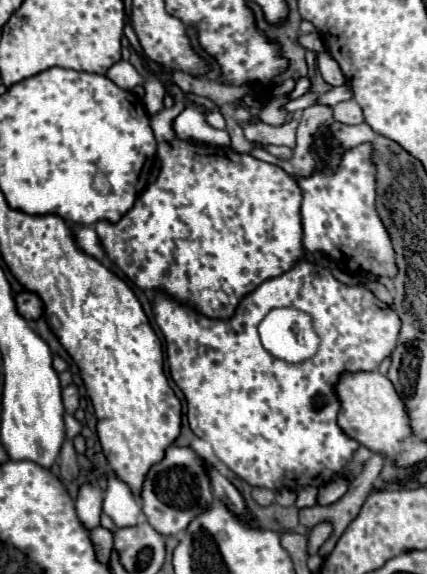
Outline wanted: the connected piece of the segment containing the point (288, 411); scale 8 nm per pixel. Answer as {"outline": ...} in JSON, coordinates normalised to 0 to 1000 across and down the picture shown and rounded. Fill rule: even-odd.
{"outline":[[[698,455],[679,472],[670,472],[665,479],[646,483],[646,486],[628,486],[618,490],[590,514],[581,514],[571,521],[571,528],[562,528],[562,535],[553,538],[548,552],[534,556],[534,559],[506,559],[506,556],[487,556],[478,549],[468,549],[459,538],[440,535],[440,531],[422,531],[412,528],[403,517],[393,517],[389,510],[365,510],[361,517],[361,549],[365,549],[365,563],[389,591],[389,622],[393,622],[393,636],[398,636],[398,653],[407,660],[407,667],[426,678],[431,692],[436,692],[436,702],[440,702],[440,737],[445,737],[445,747],[482,765],[506,796],[529,807],[534,817],[543,817],[557,831],[567,831],[581,845],[590,848],[623,848],[632,855],[651,855],[660,848],[670,852],[703,852],[703,848],[717,848],[717,845],[735,845],[735,848],[754,848],[759,841],[768,841],[773,834],[782,834],[787,828],[801,824],[801,817],[810,814],[810,807],[824,800],[829,786],[838,782],[838,772],[824,768],[815,758],[806,758],[806,751],[792,744],[787,737],[787,723],[792,723],[792,713],[796,713],[796,702],[792,702],[792,692],[787,692],[787,681],[782,681],[782,671],[792,667],[792,657],[796,650],[806,646],[876,646],[885,643],[885,636],[918,615],[918,608],[927,605],[927,591],[932,591],[932,577],[937,577],[937,552],[927,549],[927,542],[918,542],[918,535],[909,535],[904,528],[895,528],[885,517],[876,517],[876,510],[867,510],[857,500],[848,497],[806,497],[796,490],[787,490],[773,476],[768,465],[740,458],[731,462],[726,455]],[[646,535],[684,535],[684,538],[698,538],[698,542],[712,542],[717,549],[731,552],[731,563],[735,563],[735,577],[749,584],[749,601],[745,601],[745,611],[735,622],[707,629],[707,632],[670,632],[660,625],[646,625],[642,618],[632,618],[614,598],[609,598],[609,580],[604,580],[604,566],[609,559],[618,556],[618,549],[632,542],[632,538],[646,538]]]}

